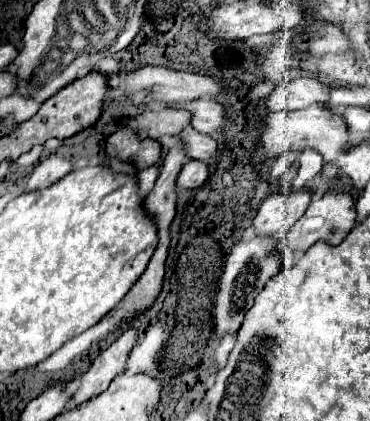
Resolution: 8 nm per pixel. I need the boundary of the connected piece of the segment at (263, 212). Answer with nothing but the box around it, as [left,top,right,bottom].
[252,190,312,236]

